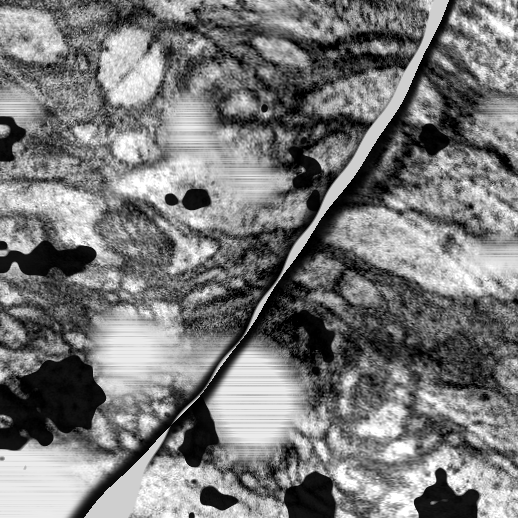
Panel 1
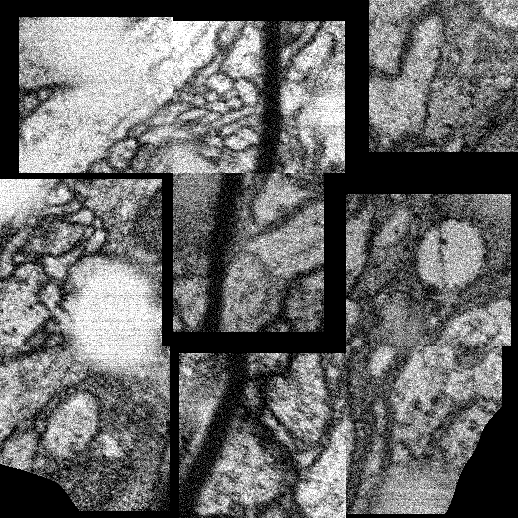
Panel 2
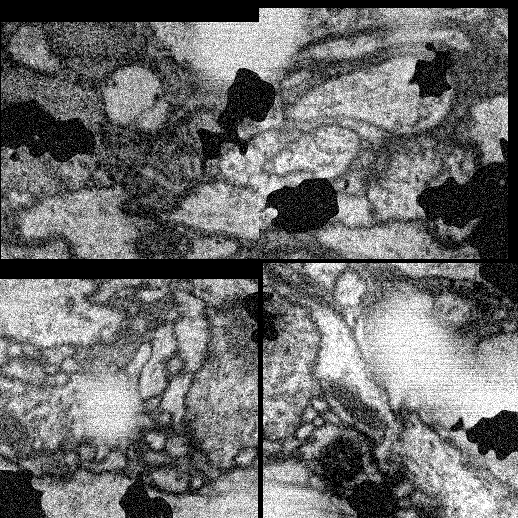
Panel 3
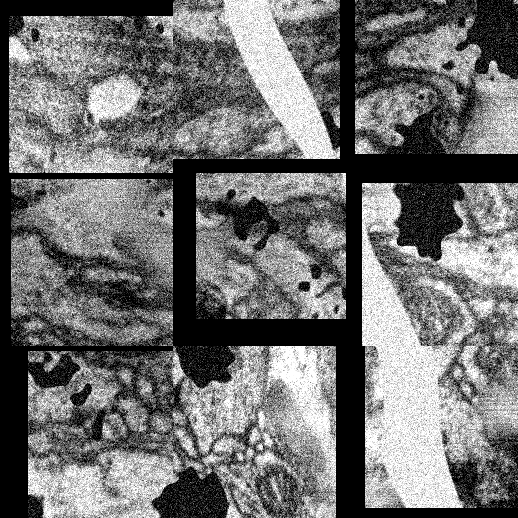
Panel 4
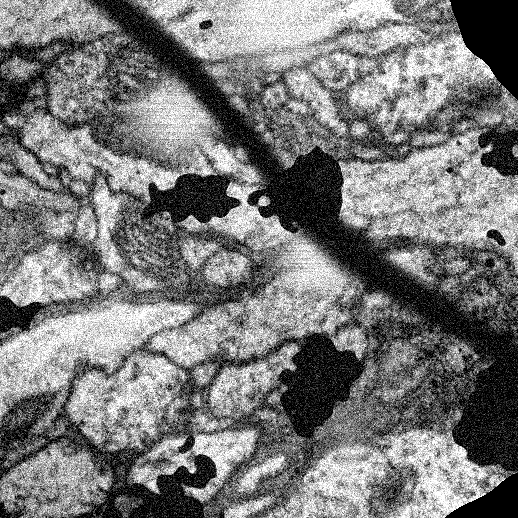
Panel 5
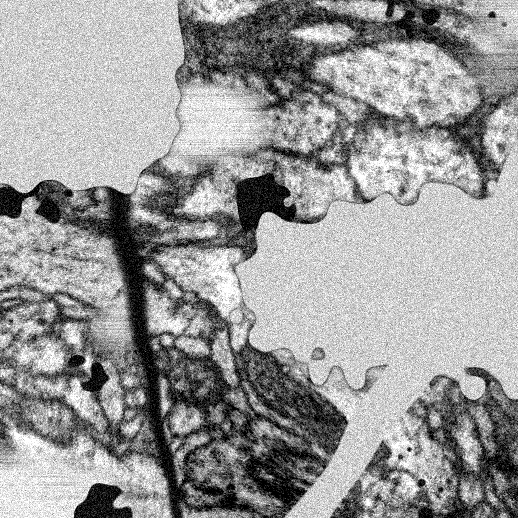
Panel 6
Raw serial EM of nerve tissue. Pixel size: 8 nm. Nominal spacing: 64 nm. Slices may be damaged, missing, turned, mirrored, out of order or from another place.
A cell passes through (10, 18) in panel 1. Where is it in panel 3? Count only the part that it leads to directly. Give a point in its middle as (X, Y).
(28, 46)

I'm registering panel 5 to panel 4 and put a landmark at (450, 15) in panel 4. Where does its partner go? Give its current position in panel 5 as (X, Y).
(229, 491)

